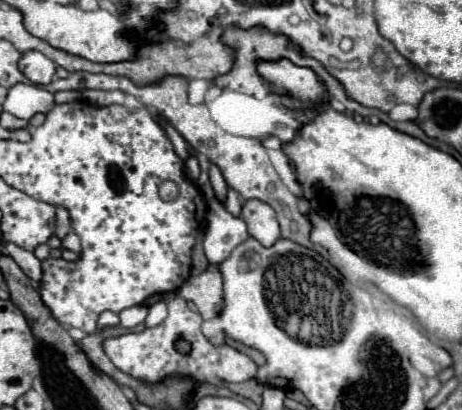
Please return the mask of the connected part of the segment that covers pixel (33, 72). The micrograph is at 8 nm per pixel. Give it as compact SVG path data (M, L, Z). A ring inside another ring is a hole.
M31 50L31 52L25 52L19 60L19 70L33 82L33 84L39 84L39 86L45 86L53 80L55 76L55 64L41 52L37 50Z

